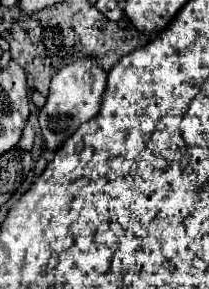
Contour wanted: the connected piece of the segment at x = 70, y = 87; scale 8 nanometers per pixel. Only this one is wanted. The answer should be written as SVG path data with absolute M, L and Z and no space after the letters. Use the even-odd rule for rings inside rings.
M75 61L73 65L67 65L53 77L47 103L39 111L39 127L49 151L57 151L75 133L75 129L81 123L93 119L99 113L105 83L107 83L107 73L101 73L101 69L93 65L93 61Z

